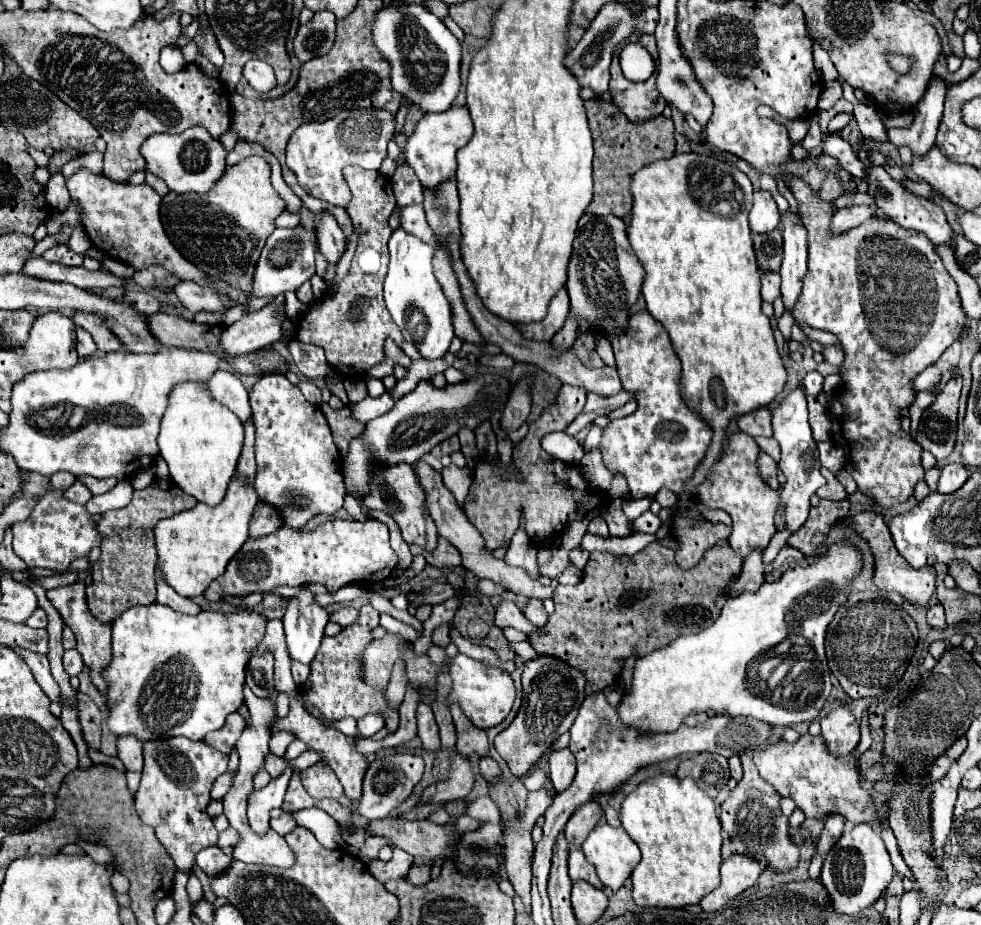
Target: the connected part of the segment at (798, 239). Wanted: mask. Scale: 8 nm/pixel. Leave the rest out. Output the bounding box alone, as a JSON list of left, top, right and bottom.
[779,213,807,311]

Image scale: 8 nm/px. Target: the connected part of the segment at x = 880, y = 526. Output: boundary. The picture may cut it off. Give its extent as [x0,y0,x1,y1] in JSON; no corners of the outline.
[845,511,935,605]

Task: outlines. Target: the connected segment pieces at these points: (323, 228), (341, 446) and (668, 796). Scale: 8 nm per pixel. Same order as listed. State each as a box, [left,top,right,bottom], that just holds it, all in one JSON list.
[[315,211,345,263],[321,405,365,457],[621,773,721,907]]

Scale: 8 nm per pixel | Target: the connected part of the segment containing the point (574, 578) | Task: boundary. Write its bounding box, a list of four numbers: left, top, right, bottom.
[557,565,581,585]

